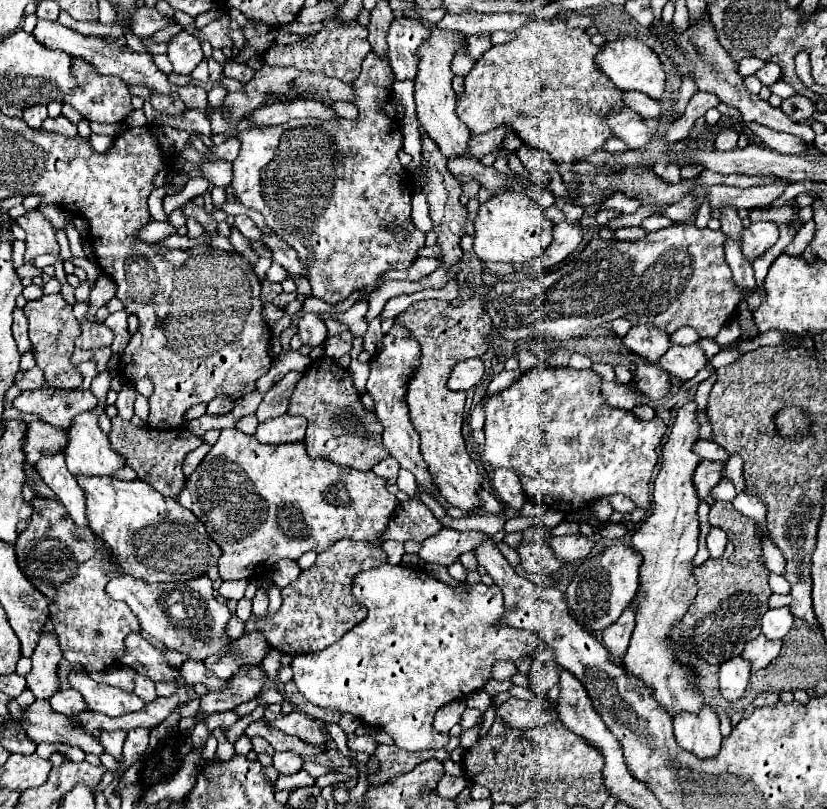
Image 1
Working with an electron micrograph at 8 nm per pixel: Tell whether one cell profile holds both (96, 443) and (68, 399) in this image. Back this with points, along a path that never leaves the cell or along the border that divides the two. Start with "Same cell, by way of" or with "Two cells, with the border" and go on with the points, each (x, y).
Two cells, with the border (64, 429), (65, 427), (70, 426), (72, 418), (77, 417), (77, 415), (81, 414), (82, 412), (93, 410), (97, 406), (97, 397), (90, 390)

